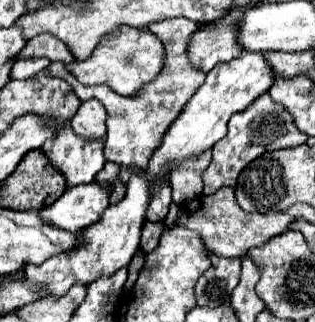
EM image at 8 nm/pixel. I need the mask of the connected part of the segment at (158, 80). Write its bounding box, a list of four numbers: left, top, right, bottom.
[49,18,205,168]

